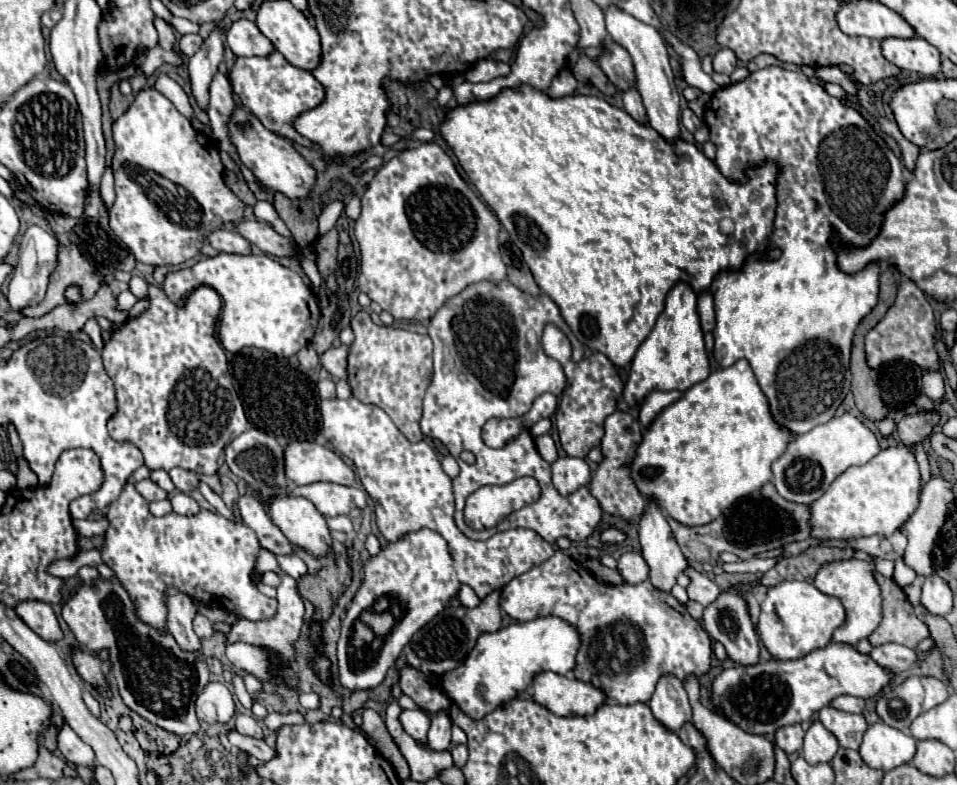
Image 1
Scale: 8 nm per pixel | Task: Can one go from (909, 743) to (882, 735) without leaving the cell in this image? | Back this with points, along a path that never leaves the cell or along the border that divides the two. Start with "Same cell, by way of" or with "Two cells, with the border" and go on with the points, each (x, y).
Same cell, by way of (894, 739)

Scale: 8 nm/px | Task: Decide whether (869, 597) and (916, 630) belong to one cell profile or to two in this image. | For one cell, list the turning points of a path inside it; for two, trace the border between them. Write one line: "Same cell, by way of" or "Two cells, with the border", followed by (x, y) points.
Two cells, with the border (868, 639), (877, 629), (877, 626), (879, 626), (882, 618), (882, 598), (879, 585), (874, 577), (875, 571)

